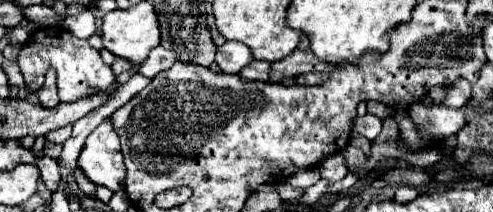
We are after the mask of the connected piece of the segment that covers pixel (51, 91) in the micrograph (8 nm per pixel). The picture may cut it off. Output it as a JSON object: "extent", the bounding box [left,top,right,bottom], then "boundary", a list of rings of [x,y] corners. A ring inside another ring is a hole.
{"extent":[35,70,59,108],"boundary":[[[49,70],[49,72],[45,74],[45,84],[37,90],[35,96],[37,96],[39,104],[45,106],[45,108],[53,108],[53,106],[59,104],[59,96],[57,96],[57,86],[55,86],[55,74],[53,74],[53,70]]]}

